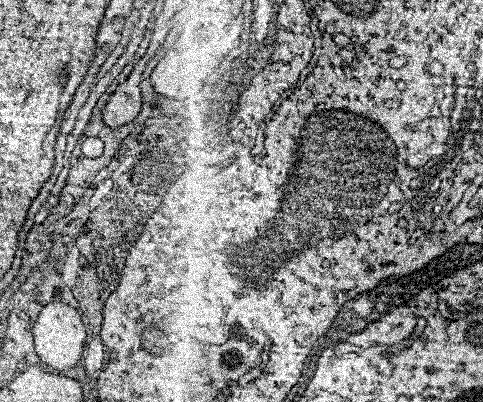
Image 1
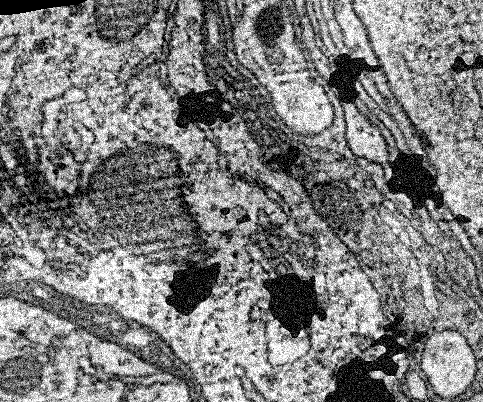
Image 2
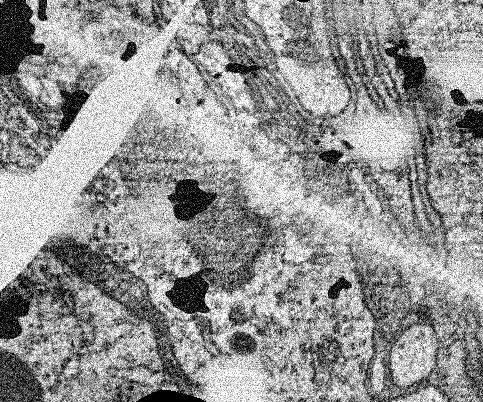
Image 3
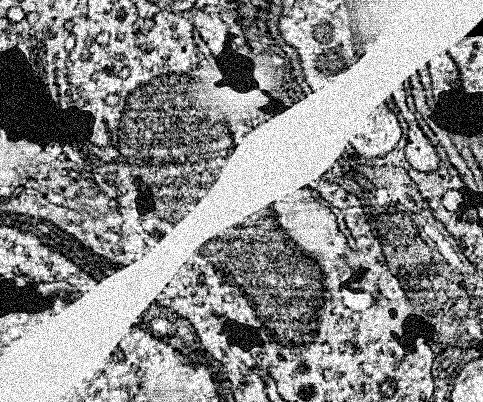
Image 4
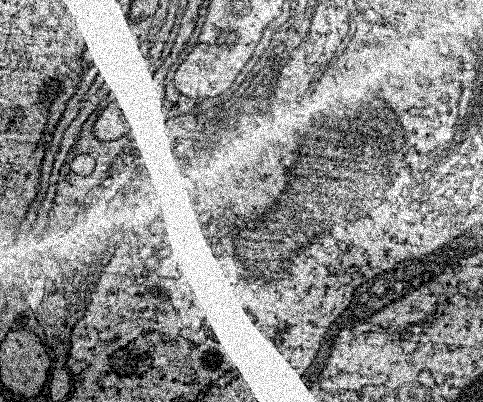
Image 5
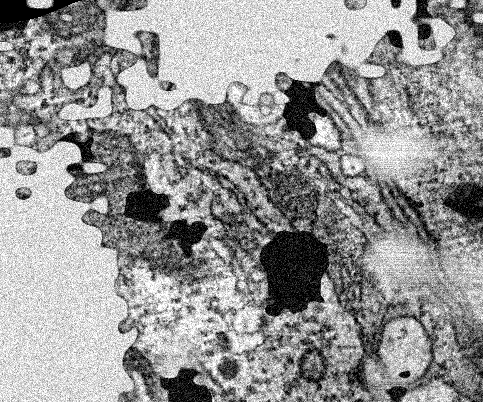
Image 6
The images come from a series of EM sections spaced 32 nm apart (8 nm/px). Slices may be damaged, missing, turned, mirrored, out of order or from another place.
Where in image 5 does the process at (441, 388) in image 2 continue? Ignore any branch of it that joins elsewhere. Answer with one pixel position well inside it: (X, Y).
(23, 365)

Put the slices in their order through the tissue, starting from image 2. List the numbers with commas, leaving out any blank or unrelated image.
2, 6, 1, 5, 3, 4

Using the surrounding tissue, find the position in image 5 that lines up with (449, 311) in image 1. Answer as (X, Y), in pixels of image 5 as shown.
(469, 290)

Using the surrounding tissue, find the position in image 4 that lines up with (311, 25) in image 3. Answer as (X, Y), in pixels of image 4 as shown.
(339, 38)

